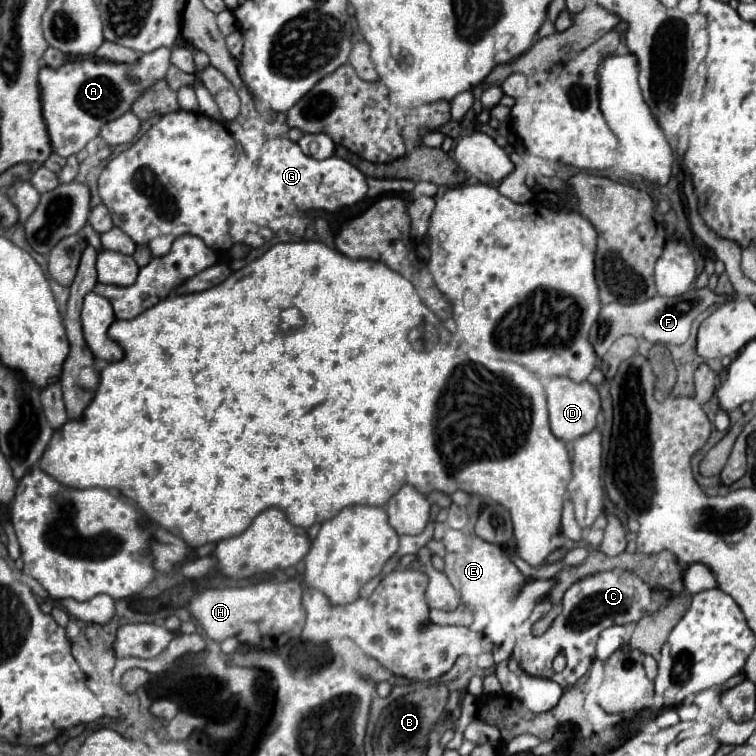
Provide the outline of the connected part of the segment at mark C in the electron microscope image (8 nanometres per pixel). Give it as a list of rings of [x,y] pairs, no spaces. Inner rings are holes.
[[[612,569],[612,571],[584,577],[584,579],[576,581],[564,593],[562,613],[554,619],[550,629],[540,637],[534,637],[530,633],[530,627],[542,615],[546,615],[550,611],[550,605],[548,605],[548,601],[544,601],[544,603],[538,603],[534,607],[532,615],[516,631],[516,647],[514,647],[512,657],[520,663],[522,671],[526,671],[528,675],[552,679],[560,687],[566,689],[566,687],[574,685],[576,681],[580,681],[586,675],[586,671],[590,669],[590,665],[596,657],[596,653],[594,653],[596,639],[598,639],[602,629],[612,627],[612,625],[628,625],[628,623],[640,621],[642,617],[654,613],[668,599],[670,599],[668,591],[650,589],[638,575],[634,575],[630,571]],[[558,653],[566,655],[566,669],[562,673],[552,671],[552,661]]]

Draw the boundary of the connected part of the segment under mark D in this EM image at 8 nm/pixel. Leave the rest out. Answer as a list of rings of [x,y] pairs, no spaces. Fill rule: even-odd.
[[[554,377],[546,383],[546,395],[548,395],[550,429],[558,439],[570,443],[596,427],[596,417],[600,411],[600,395],[592,383],[588,381],[576,383],[570,377]]]

